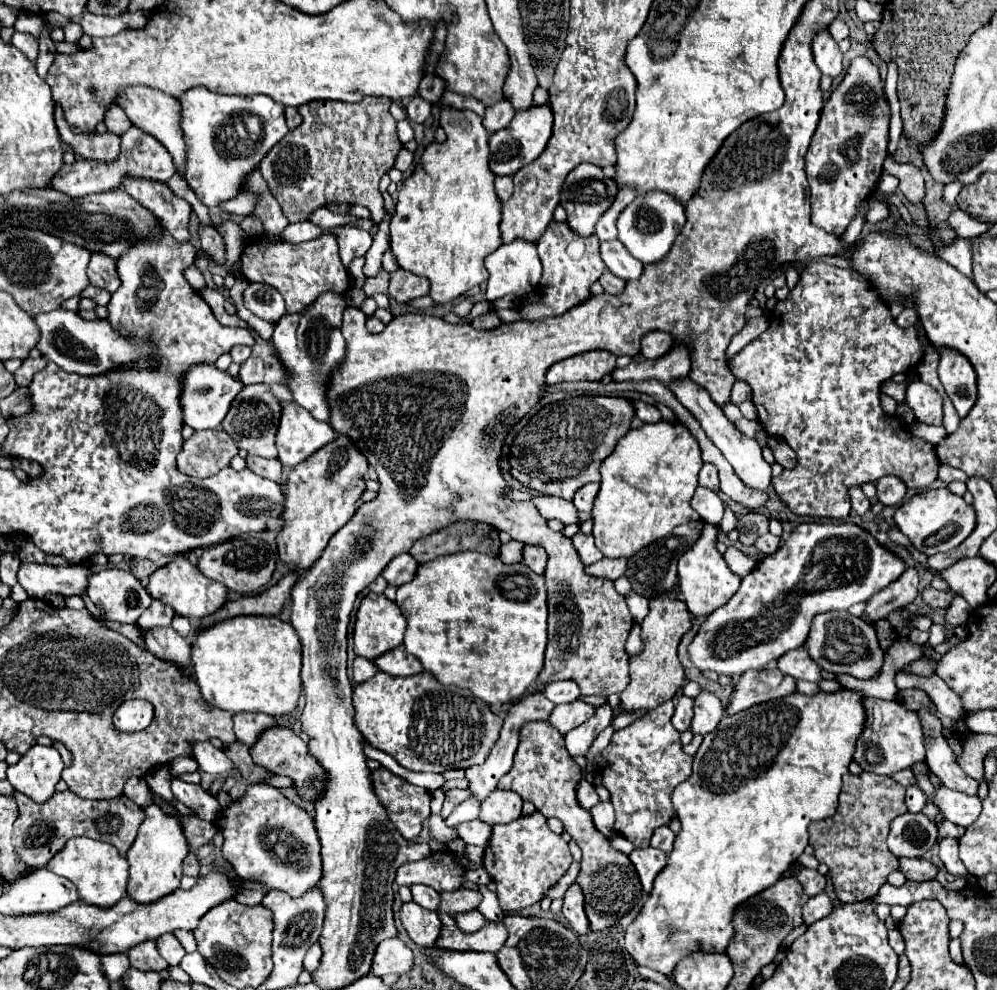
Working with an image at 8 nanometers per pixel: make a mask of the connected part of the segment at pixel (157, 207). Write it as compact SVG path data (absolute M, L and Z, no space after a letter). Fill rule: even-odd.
M124 178L122 186L124 192L148 208L174 238L180 242L188 240L188 218L192 208L186 200L172 194L166 184L146 178Z

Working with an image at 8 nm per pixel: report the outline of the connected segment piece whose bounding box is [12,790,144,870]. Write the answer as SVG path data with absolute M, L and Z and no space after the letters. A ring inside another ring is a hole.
M70 790L66 792L54 792L54 796L44 804L34 804L28 796L16 792L14 794L20 816L14 822L12 832L12 844L18 852L18 856L32 868L44 868L48 860L74 836L86 836L94 840L108 842L118 848L118 852L124 856L128 848L132 846L136 838L136 830L142 824L144 810L136 806L130 798L126 798L126 814L118 814L118 798L112 800L82 800L80 796L74 796Z

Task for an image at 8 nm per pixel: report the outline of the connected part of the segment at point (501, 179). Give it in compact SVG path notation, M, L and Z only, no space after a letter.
M498 176L496 178L496 194L502 202L506 202L512 194L512 176Z

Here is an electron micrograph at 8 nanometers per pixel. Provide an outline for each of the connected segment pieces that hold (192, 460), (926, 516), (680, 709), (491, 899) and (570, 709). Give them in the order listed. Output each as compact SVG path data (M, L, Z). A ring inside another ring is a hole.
M218 426L214 430L194 432L178 454L178 468L196 478L218 474L238 454L236 442Z
M932 488L922 490L914 494L908 502L904 502L896 510L894 522L900 528L900 532L906 534L920 552L934 556L938 552L948 552L956 548L972 534L976 524L976 512L972 504L966 504L962 496L952 494L948 488Z
M688 696L678 698L678 704L676 704L676 710L674 710L674 716L672 716L672 726L678 732L690 730L690 722L692 722L692 716L694 716L692 706L694 706L692 698L688 698Z
M478 885L478 889L483 895L483 900L478 906L478 910L489 921L502 921L504 918L504 913L500 908L496 894L490 892L485 885Z
M574 700L570 704L560 704L554 708L554 712L550 716L550 724L554 728L558 728L560 734L566 734L568 730L586 722L594 714L594 710L596 710L596 706L590 706L582 700Z

